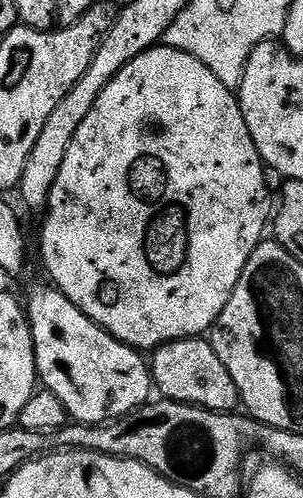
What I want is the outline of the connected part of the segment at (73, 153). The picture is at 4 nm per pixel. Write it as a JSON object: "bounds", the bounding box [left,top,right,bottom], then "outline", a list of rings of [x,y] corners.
{"bounds":[41,44,271,352],"outline":[[[158,44],[153,49],[140,54],[135,60],[131,60],[131,64],[127,64],[127,68],[123,68],[123,72],[119,72],[119,76],[115,76],[115,80],[111,80],[111,84],[107,84],[107,88],[103,88],[99,100],[95,100],[95,108],[91,108],[87,120],[83,120],[83,124],[79,124],[79,132],[75,132],[75,140],[71,140],[71,148],[67,148],[63,168],[59,168],[59,176],[49,193],[49,204],[43,214],[45,223],[41,226],[41,258],[45,261],[46,272],[49,273],[48,281],[61,290],[63,296],[67,296],[67,300],[71,300],[71,304],[75,304],[75,308],[79,308],[79,312],[83,312],[88,318],[95,320],[95,324],[99,324],[108,334],[115,336],[115,340],[132,346],[138,352],[152,352],[158,346],[165,346],[168,342],[178,342],[180,338],[200,338],[208,335],[219,320],[223,308],[227,308],[227,300],[231,300],[231,292],[235,292],[235,284],[239,284],[239,276],[243,276],[243,268],[247,264],[247,260],[251,260],[251,252],[255,252],[257,245],[266,237],[265,225],[268,222],[270,225],[271,222],[271,206],[269,210],[269,186],[265,183],[265,174],[267,175],[267,167],[261,161],[259,152],[255,148],[255,140],[251,140],[251,132],[247,132],[247,120],[243,120],[238,95],[226,88],[223,80],[219,80],[219,76],[215,76],[215,72],[211,72],[211,68],[207,68],[207,64],[195,60],[195,56],[187,56],[187,52],[179,52],[170,46]]]}

